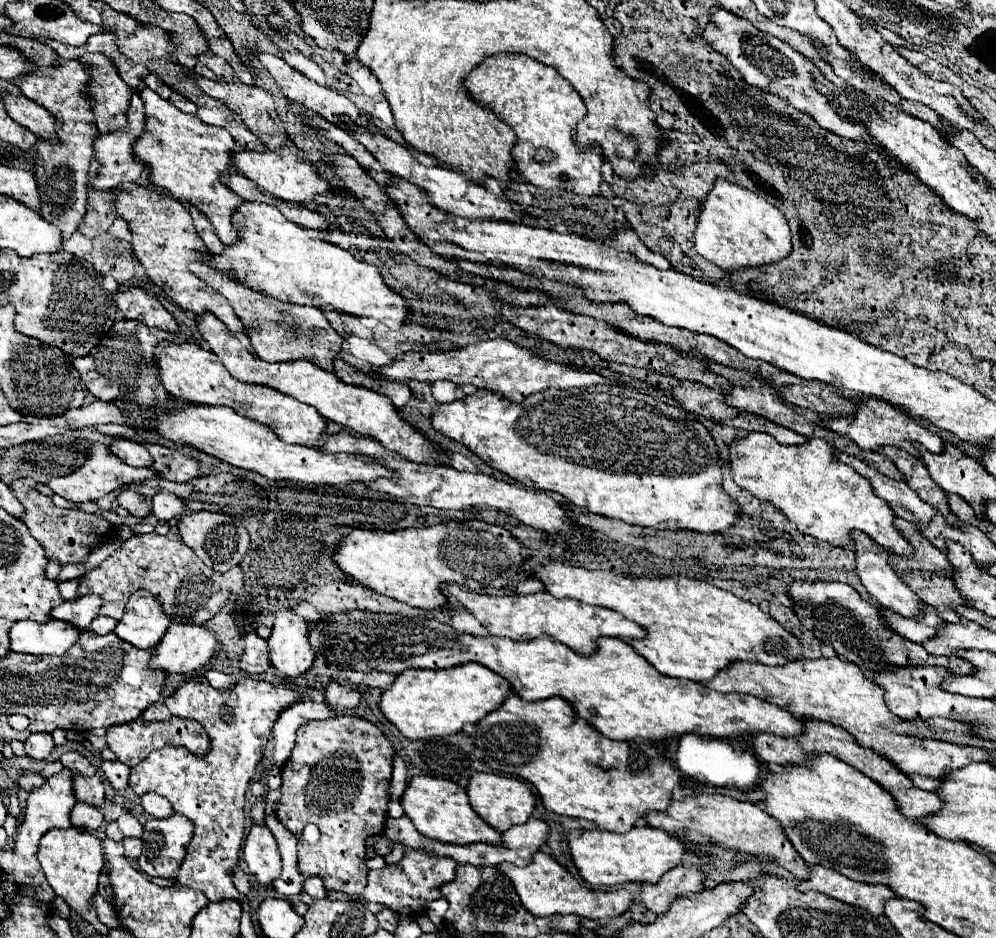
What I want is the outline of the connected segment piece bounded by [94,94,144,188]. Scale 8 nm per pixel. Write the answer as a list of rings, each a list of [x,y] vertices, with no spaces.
[[[132,94],[126,118],[128,118],[128,124],[124,128],[106,132],[106,134],[100,134],[94,138],[94,150],[96,150],[96,158],[98,158],[96,174],[104,176],[106,184],[110,188],[114,188],[118,184],[126,184],[126,182],[138,182],[142,178],[140,174],[144,172],[144,166],[132,158],[132,146],[134,146],[136,138],[140,138],[140,134],[144,132],[144,104],[138,94]]]

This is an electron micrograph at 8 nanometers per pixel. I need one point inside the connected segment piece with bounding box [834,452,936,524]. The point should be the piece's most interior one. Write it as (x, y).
(902, 500)

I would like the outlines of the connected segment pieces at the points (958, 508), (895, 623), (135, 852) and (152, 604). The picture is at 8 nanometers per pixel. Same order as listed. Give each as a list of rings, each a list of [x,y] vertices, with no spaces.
[[[948,494],[948,504],[950,504],[950,510],[952,510],[962,522],[972,524],[972,522],[976,520],[976,524],[980,524],[978,518],[976,518],[976,514],[974,514],[974,510],[972,510],[972,506],[968,506],[968,502],[964,502],[960,496]]]
[[[926,606],[922,610],[922,614],[918,618],[914,618],[914,620],[898,616],[898,614],[882,608],[882,618],[884,618],[884,624],[888,624],[892,632],[896,632],[902,638],[906,638],[910,642],[916,642],[916,644],[930,638],[930,634],[936,634],[936,630],[944,624],[942,618],[936,616],[932,606]]]
[[[124,838],[124,854],[126,854],[126,858],[130,858],[130,860],[136,860],[138,856],[140,856],[140,852],[142,852],[142,840],[140,838]]]
[[[138,590],[126,604],[124,616],[114,634],[124,642],[148,650],[154,648],[170,626],[170,618],[162,612],[160,604],[146,590]]]

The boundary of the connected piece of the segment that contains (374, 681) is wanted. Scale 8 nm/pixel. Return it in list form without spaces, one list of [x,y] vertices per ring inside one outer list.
[[[352,672],[348,682],[358,684],[358,686],[388,690],[394,682],[394,674],[386,674],[386,672]]]

